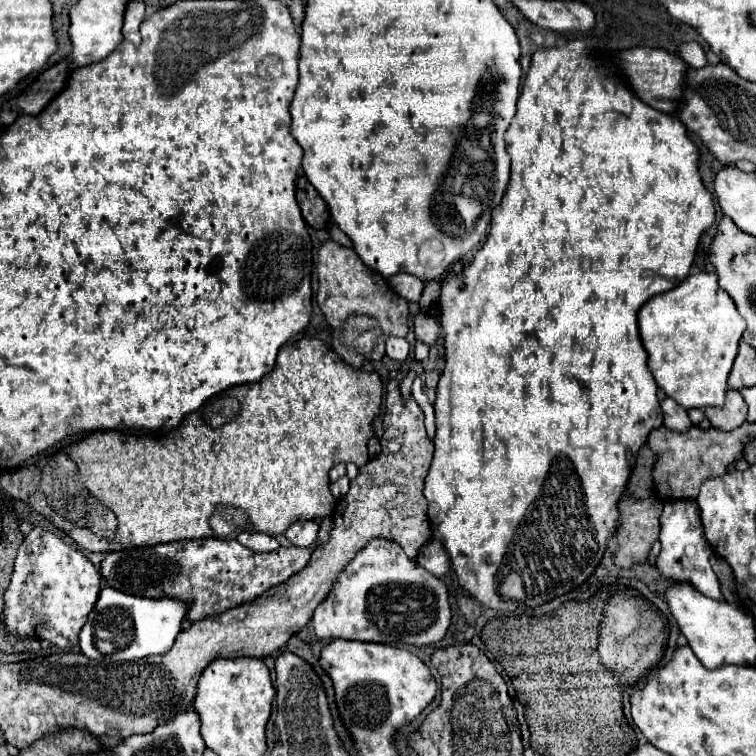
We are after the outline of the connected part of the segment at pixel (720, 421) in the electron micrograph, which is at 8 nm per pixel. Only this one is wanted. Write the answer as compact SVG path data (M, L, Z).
M728 389L726 403L722 407L706 407L704 413L706 419L712 423L712 427L732 431L746 421L746 403L738 391Z

